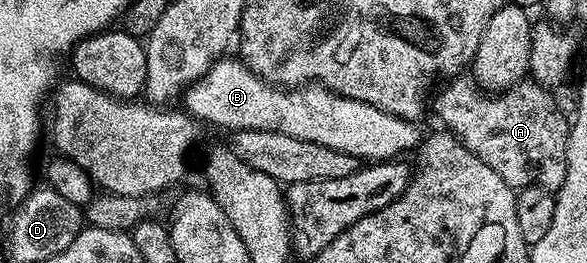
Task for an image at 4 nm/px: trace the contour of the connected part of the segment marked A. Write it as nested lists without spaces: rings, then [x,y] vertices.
[[[464,74],[449,79],[445,84],[448,85],[446,85],[445,88],[437,94],[437,96],[434,96],[434,108],[436,104],[436,112],[440,115],[441,122],[444,123],[441,125],[443,125],[447,131],[454,133],[455,136],[459,138],[473,154],[475,154],[478,158],[482,158],[482,162],[486,162],[490,166],[490,170],[494,170],[494,174],[498,174],[502,177],[502,182],[506,182],[514,190],[529,188],[530,186],[557,190],[562,186],[563,180],[566,178],[566,148],[570,120],[568,116],[564,117],[563,110],[556,105],[556,100],[552,97],[553,93],[549,91],[549,89],[545,88],[542,84],[537,84],[536,81],[531,78],[525,78],[521,80],[520,83],[513,86],[513,88],[508,88],[505,92],[493,94],[487,90],[482,90],[475,80]]]

